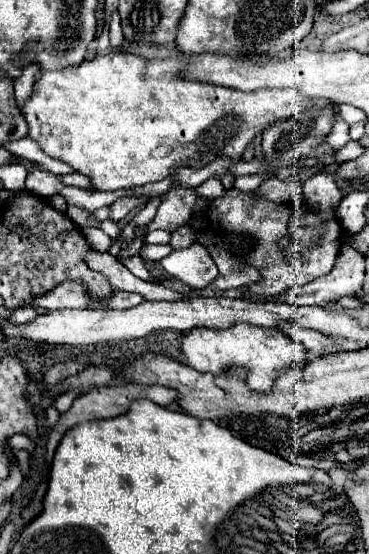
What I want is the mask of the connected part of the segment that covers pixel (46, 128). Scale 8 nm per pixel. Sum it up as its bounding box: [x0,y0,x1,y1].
[22,52,310,192]

